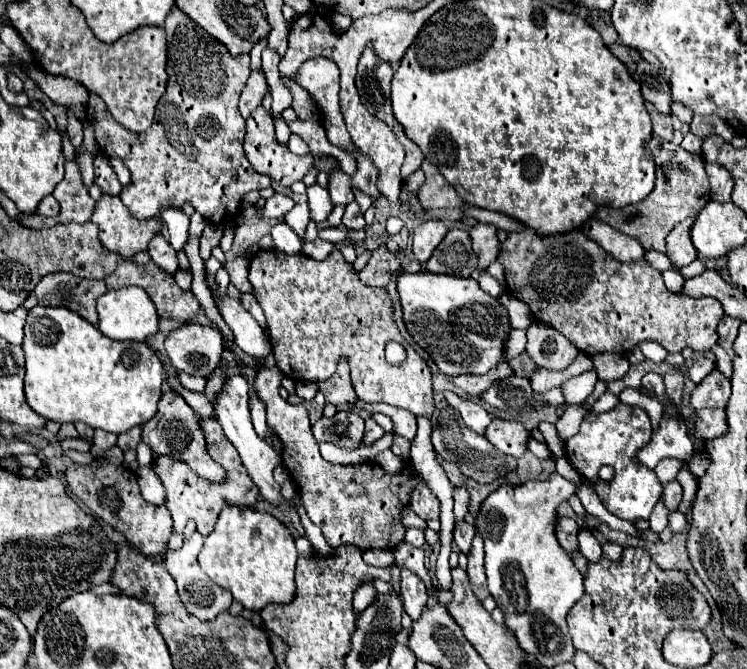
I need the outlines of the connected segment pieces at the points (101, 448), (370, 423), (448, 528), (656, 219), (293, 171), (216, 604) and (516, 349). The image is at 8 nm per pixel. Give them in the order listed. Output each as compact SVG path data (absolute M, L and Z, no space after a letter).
M95 430L93 446L91 446L91 454L93 454L93 458L103 456L103 452L105 452L107 448L115 446L115 440L117 440L115 434L109 434L109 432L105 432L105 430Z
M367 418L365 420L365 440L363 440L363 446L371 446L375 440L379 440L383 436L383 428L373 420L373 418Z
M417 418L417 436L411 444L411 464L415 466L415 470L425 478L427 486L431 488L431 492L439 498L441 502L441 530L439 530L439 540L441 540L441 550L439 550L439 558L437 558L437 580L441 588L451 588L451 568L449 568L449 554L451 554L451 542L453 542L453 528L455 528L455 518L453 518L453 484L447 478L443 466L437 462L435 458L435 448L431 444L431 422L429 418Z
M655 136L649 140L649 150L655 154L657 164L657 182L653 192L641 200L639 204L631 204L627 208L599 208L597 218L617 228L619 232L639 240L647 250L665 252L665 236L669 230L687 216L697 216L699 210L709 200L709 180L705 174L705 160L701 156L689 154L681 146Z
M259 106L251 112L251 116L245 120L245 154L247 160L251 162L251 166L259 172L259 174L267 174L271 176L275 182L279 182L281 186L291 186L297 180L303 180L305 172L313 166L313 158L311 156L295 156L289 152L289 148L285 144L281 144L275 138L275 130L273 130L273 120L271 114Z
M193 532L189 538L185 538L185 542L183 542L183 546L181 546L179 550L165 550L165 552L161 554L161 558L163 558L165 568L169 570L169 574L171 574L171 576L175 578L175 582L177 582L177 590L179 590L179 596L181 596L187 612L193 614L193 616L197 616L199 620L213 620L219 612L229 610L229 606L231 606L231 602L233 602L233 596L231 596L231 592L215 586L215 584L203 574L203 570L199 568L199 564L197 564L197 554L199 554L201 546L203 546L203 536L201 536L199 532Z
M512 329L505 340L505 360L509 360L509 356L519 356L524 352L526 343L526 330Z

